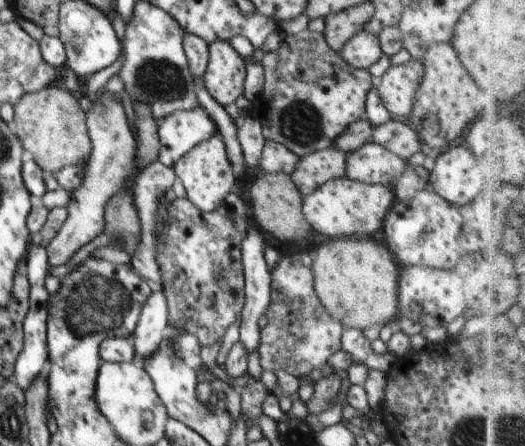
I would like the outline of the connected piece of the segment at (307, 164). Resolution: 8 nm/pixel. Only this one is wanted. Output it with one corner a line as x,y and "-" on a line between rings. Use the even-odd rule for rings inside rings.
335,146
305,155
300,158
295,170
291,174
293,182
303,197
309,196
322,184
327,183
328,180
345,177
347,158
347,153
341,149
335,148

